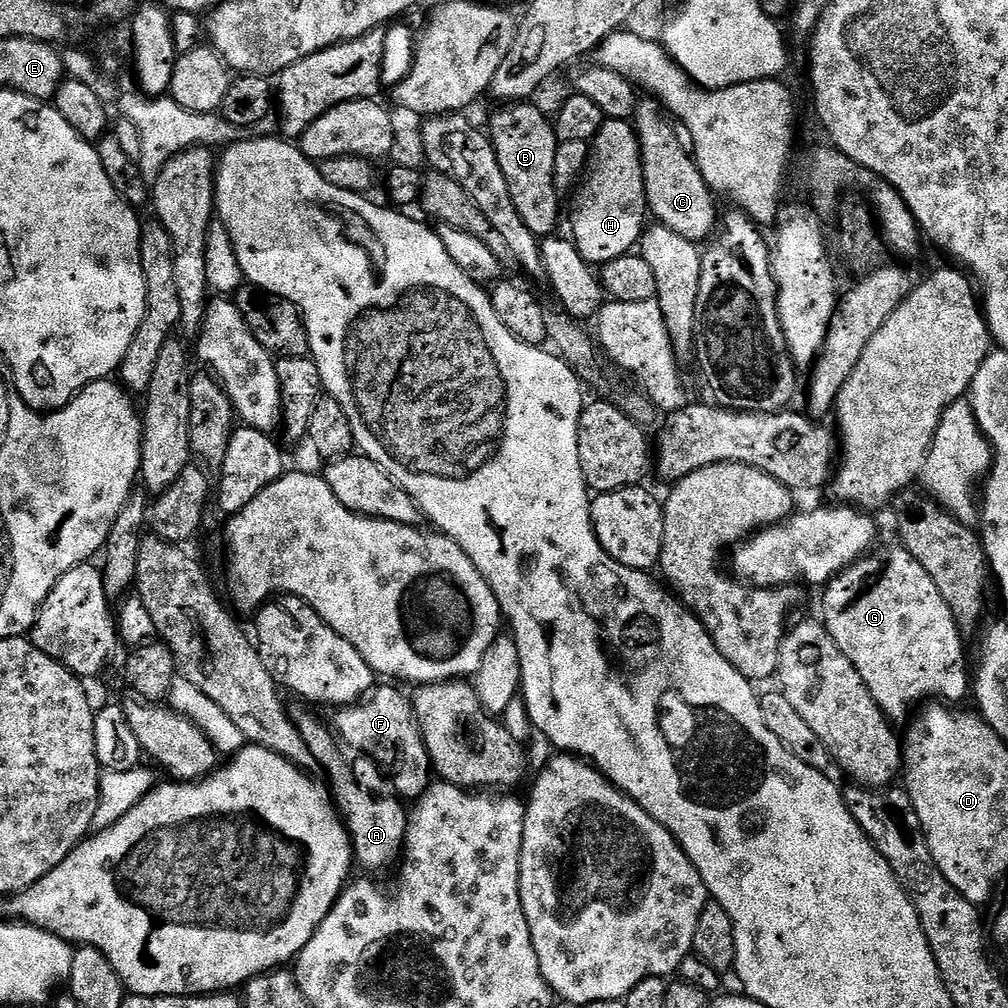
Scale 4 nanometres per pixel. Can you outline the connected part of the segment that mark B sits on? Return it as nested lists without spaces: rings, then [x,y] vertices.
[[[516,102],[504,106],[501,112],[492,116],[492,132],[490,139],[496,149],[498,166],[502,166],[502,174],[506,174],[506,182],[510,186],[510,198],[514,198],[514,207],[522,214],[522,222],[530,226],[530,230],[538,238],[547,238],[557,231],[556,223],[560,220],[560,196],[554,182],[554,154],[556,153],[556,130],[551,119],[548,120],[535,108],[532,102]]]

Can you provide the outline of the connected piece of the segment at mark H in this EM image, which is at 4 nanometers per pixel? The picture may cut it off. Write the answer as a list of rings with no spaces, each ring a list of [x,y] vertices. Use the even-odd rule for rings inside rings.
[[[605,119],[595,140],[591,141],[586,175],[576,194],[570,236],[584,260],[593,266],[603,266],[614,258],[629,255],[639,245],[646,227],[644,216],[649,215],[649,210],[644,189],[644,171],[640,161],[640,141],[636,139],[635,127],[629,121]]]

